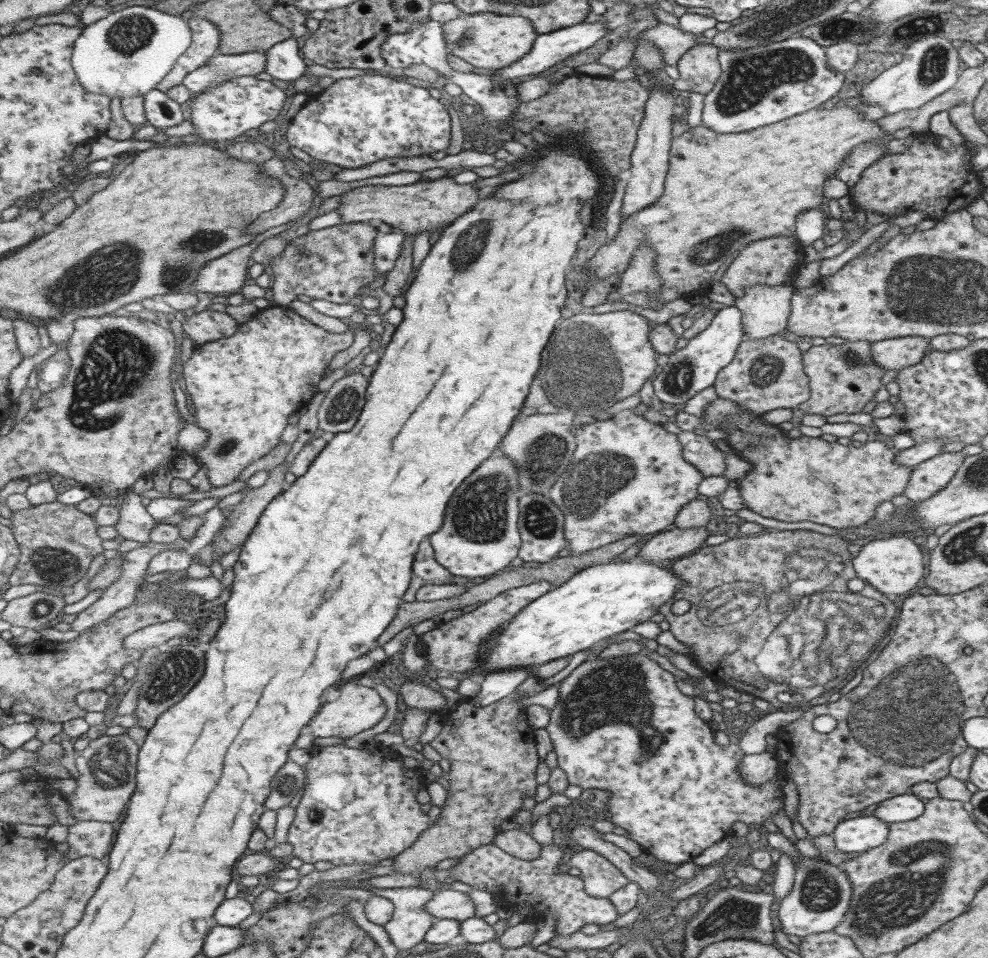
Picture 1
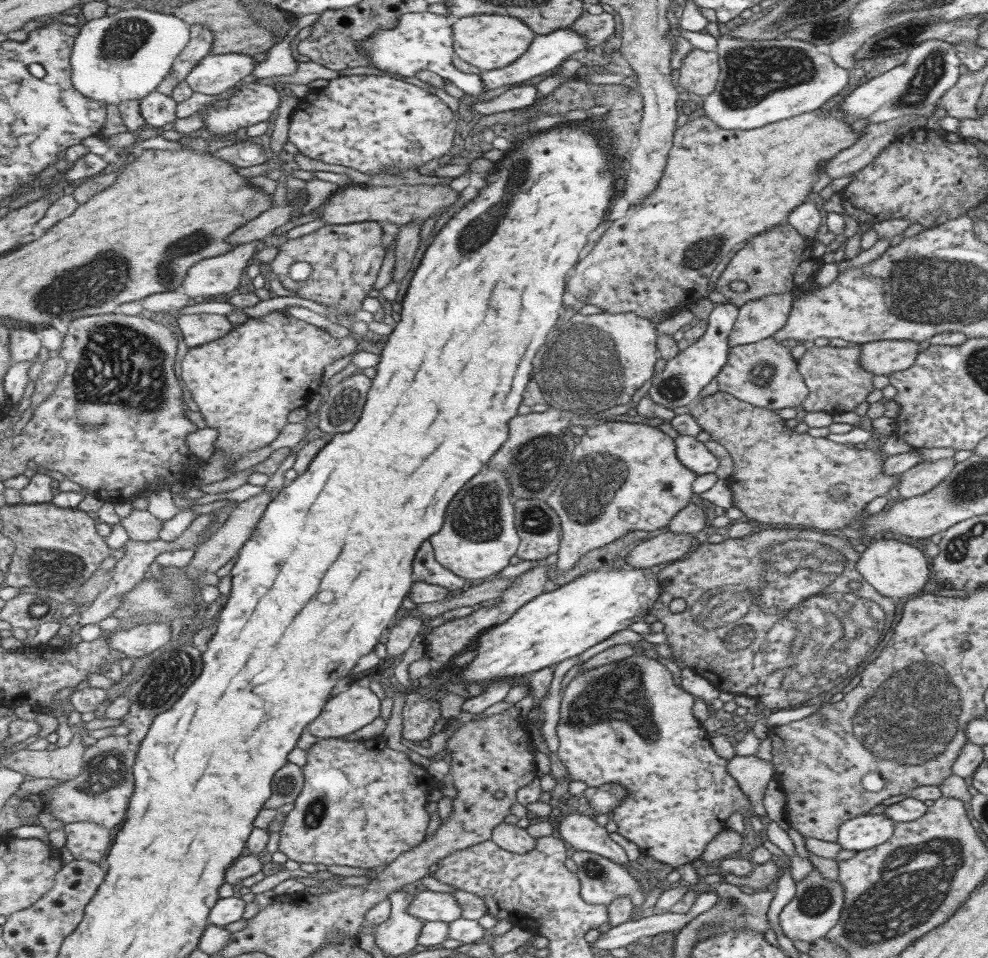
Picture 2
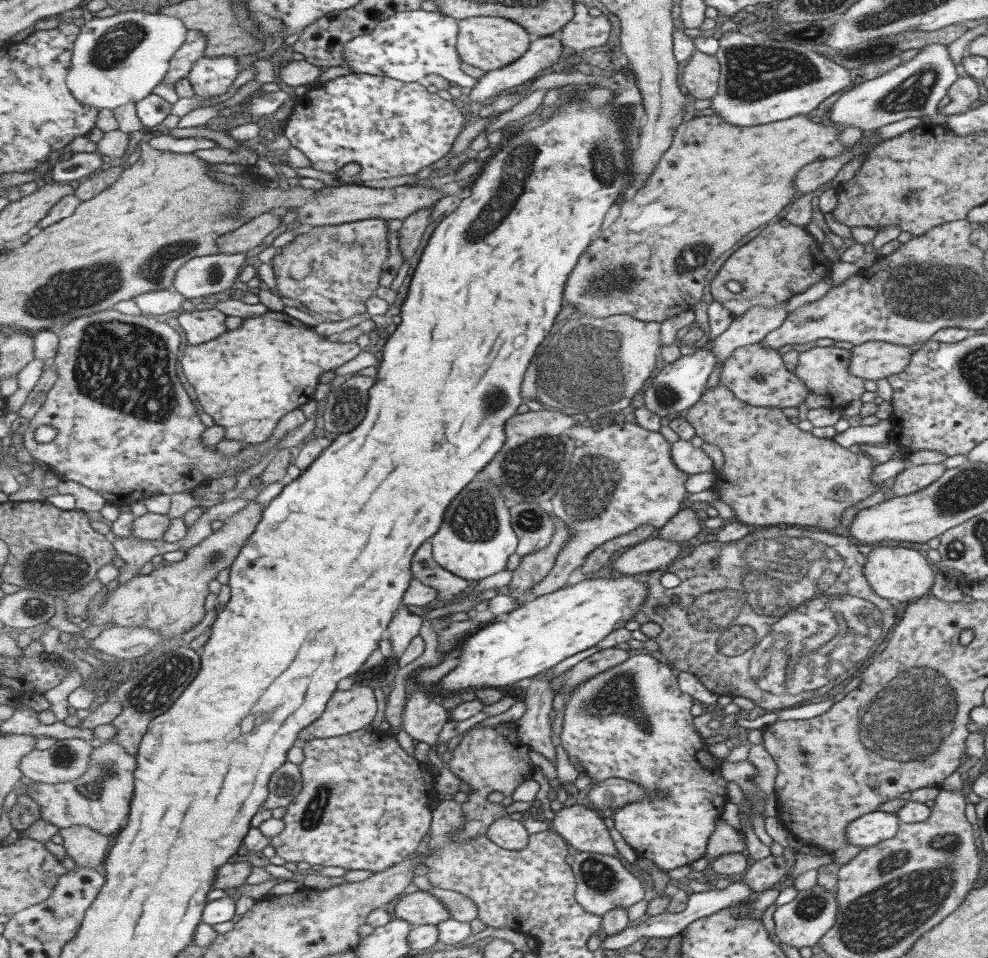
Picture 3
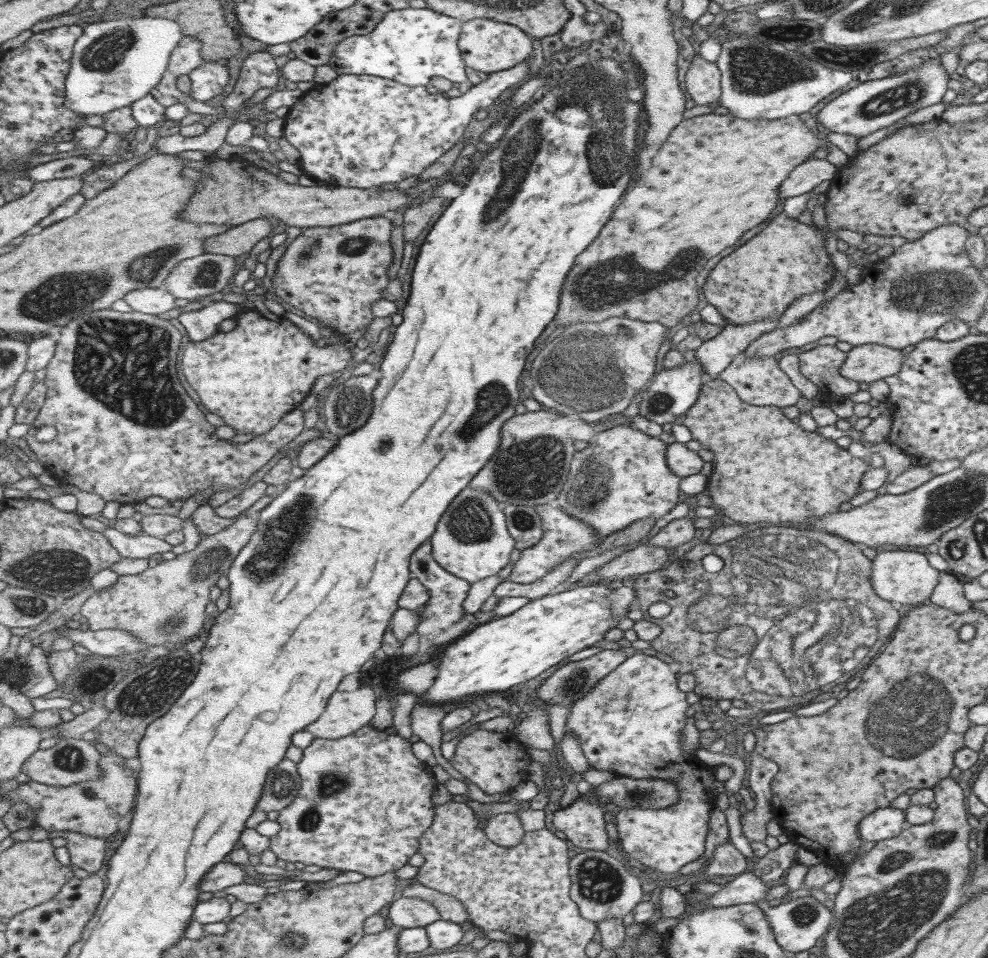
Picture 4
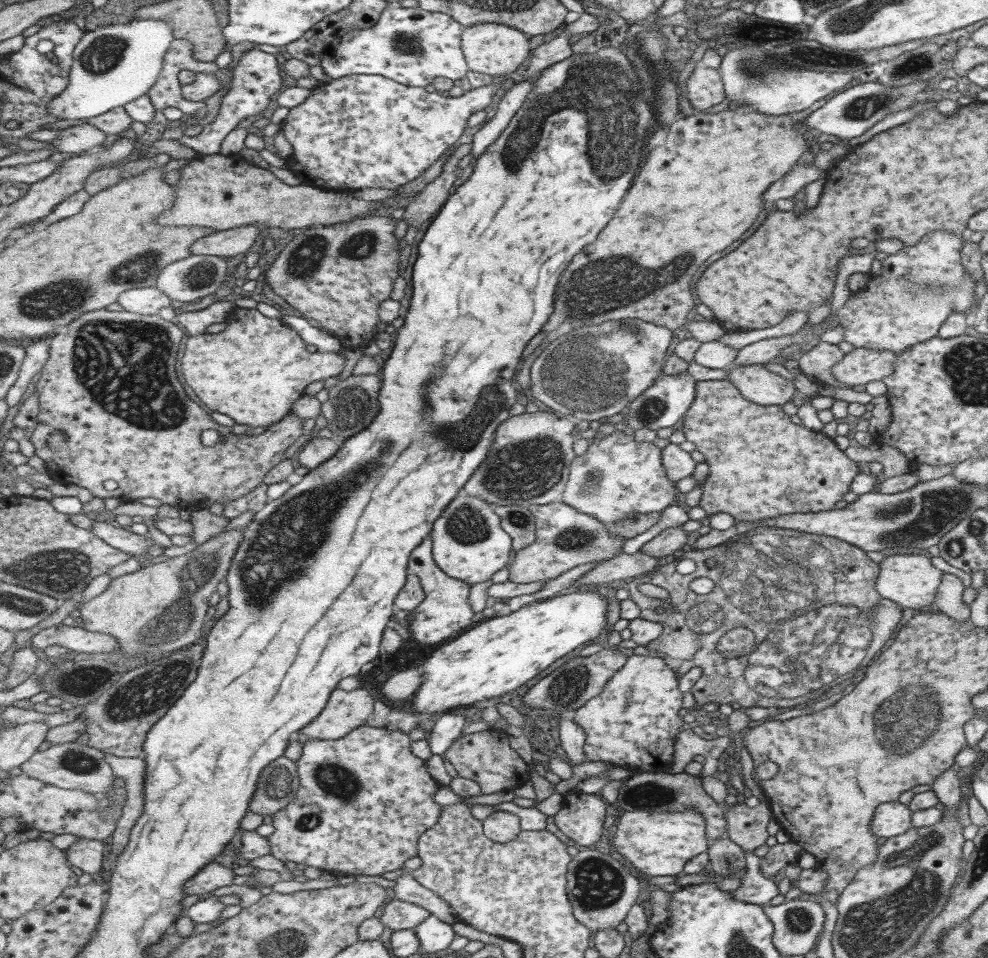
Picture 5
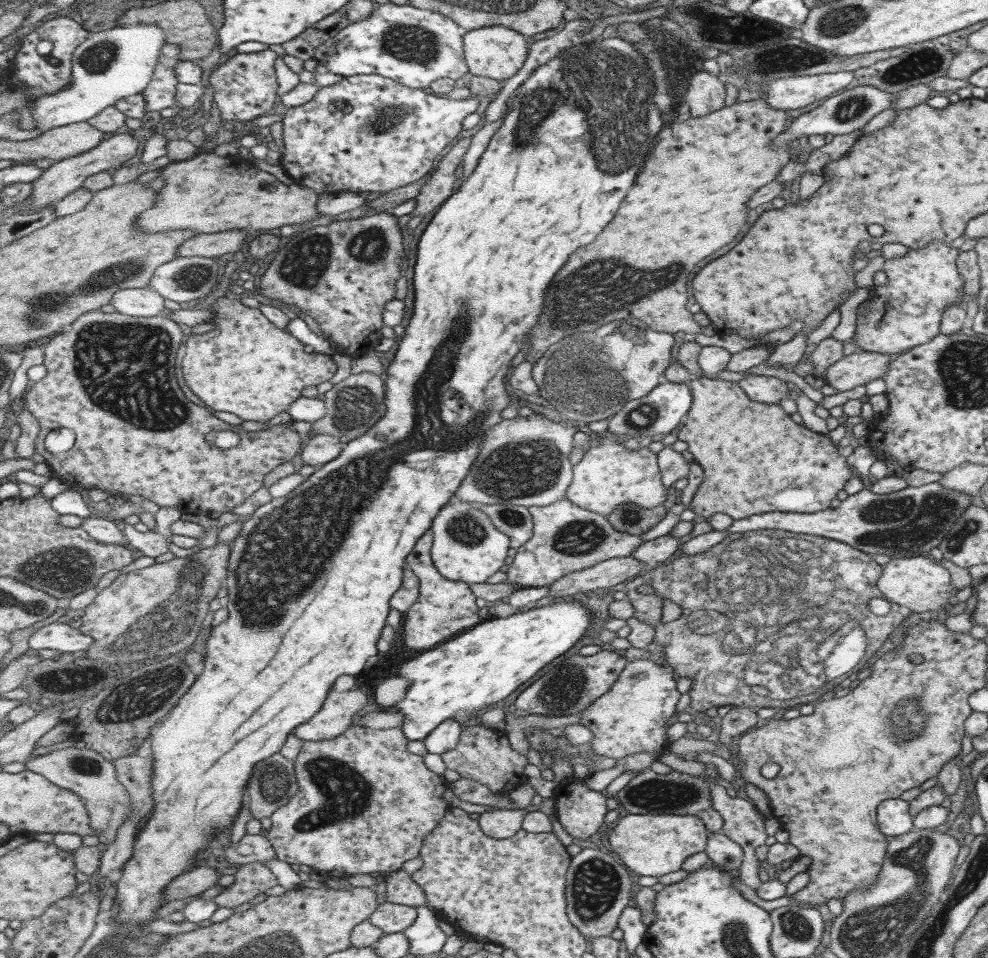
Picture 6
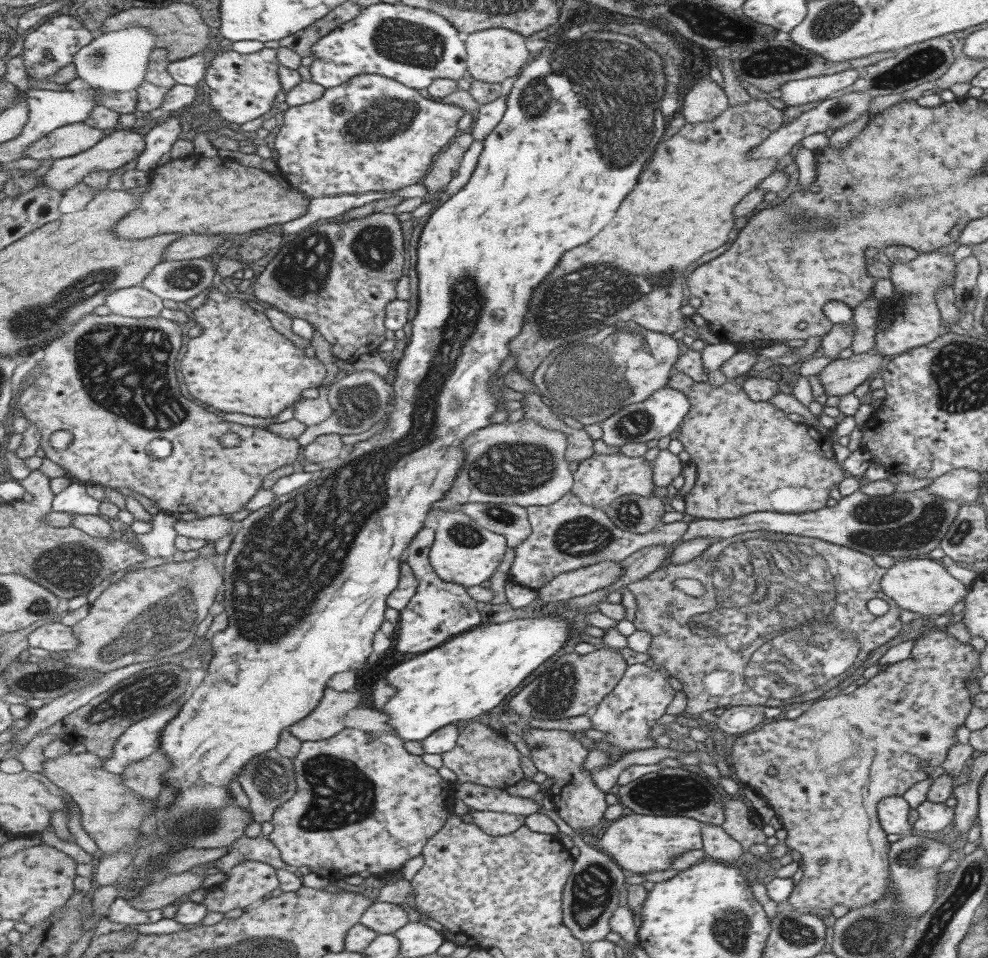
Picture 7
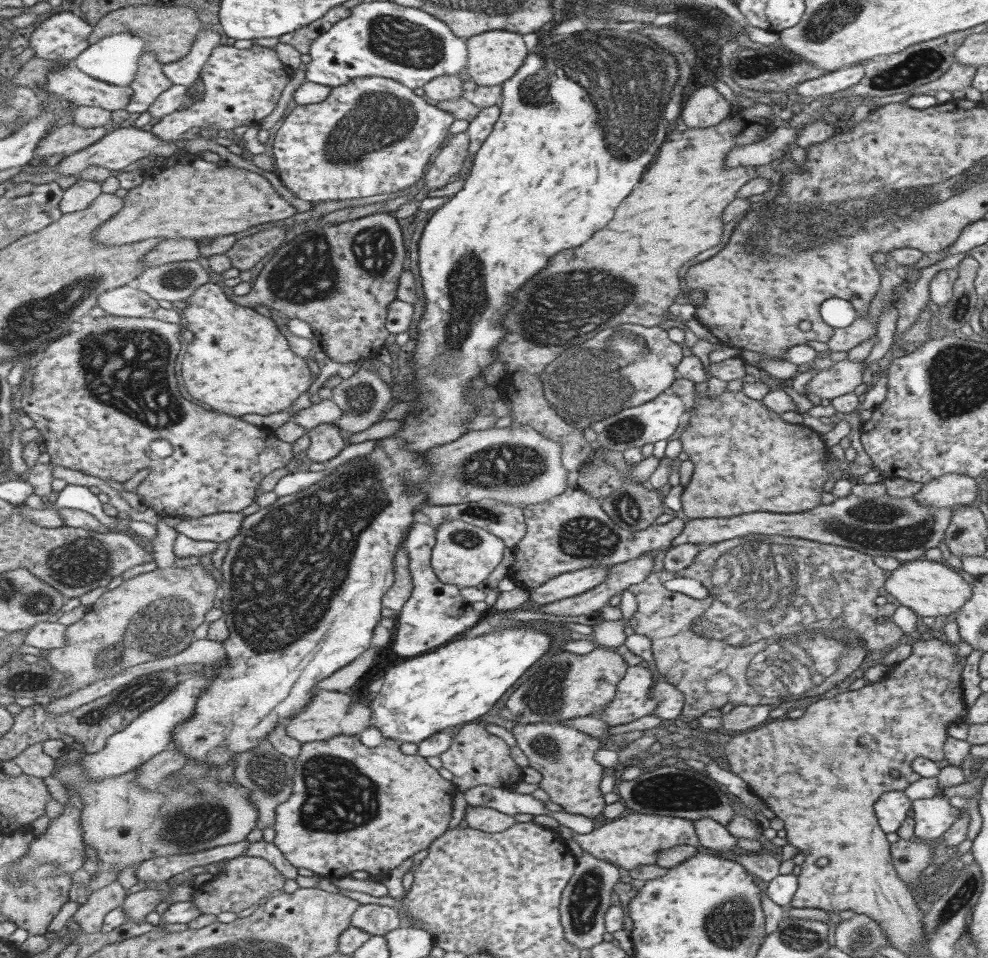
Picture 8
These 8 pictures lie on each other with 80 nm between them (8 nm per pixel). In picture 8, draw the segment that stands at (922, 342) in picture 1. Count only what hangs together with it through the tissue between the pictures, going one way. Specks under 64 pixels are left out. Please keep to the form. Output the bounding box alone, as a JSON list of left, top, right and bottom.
[807,360,865,400]

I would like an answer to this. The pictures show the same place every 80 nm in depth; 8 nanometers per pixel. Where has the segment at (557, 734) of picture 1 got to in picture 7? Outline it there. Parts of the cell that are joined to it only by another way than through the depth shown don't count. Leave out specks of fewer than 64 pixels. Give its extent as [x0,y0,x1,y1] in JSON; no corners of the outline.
[588,663,702,874]

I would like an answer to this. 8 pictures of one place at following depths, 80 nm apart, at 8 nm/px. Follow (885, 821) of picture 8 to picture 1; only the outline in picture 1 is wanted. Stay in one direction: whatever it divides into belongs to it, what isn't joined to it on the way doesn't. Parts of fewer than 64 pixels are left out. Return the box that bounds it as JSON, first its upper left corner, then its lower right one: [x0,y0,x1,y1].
[831,814,888,853]

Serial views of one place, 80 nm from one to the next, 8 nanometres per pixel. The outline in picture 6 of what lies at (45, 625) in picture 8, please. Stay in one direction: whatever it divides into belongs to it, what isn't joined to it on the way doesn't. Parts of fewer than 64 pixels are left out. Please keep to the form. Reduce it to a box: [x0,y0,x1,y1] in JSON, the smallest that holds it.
[30,623,97,655]

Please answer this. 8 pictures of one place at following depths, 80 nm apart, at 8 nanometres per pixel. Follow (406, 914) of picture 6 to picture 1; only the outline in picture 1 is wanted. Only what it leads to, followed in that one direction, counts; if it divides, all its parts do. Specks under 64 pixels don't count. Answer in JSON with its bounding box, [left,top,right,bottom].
[425,889,475,921]

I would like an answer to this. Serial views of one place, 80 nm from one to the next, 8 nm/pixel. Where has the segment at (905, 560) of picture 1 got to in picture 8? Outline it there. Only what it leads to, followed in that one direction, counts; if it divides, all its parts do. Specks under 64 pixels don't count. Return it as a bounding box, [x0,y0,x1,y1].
[884,558,972,616]

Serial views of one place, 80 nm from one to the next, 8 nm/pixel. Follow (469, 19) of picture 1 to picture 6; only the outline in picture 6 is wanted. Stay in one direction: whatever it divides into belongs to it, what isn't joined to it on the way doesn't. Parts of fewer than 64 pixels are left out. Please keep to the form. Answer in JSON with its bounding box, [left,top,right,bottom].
[464,25,528,81]

